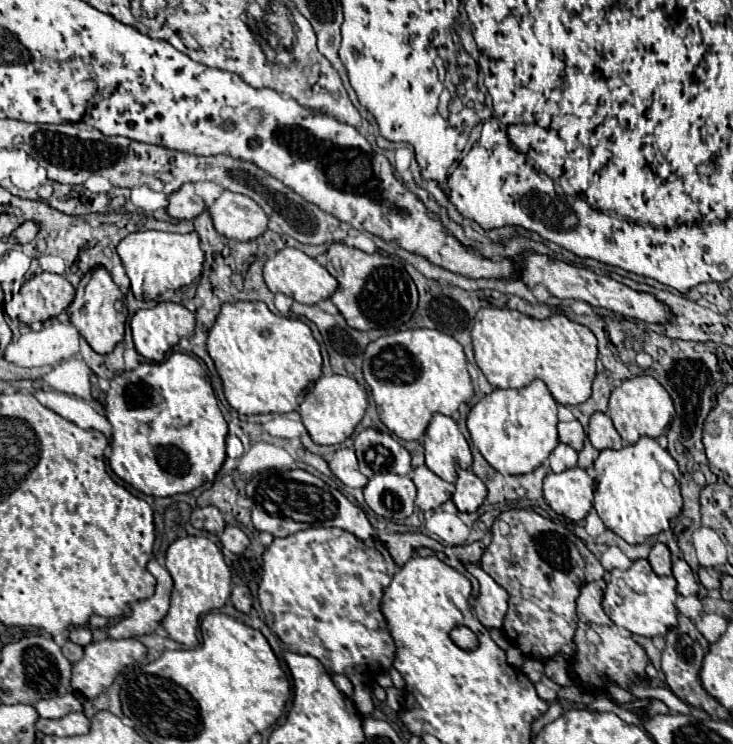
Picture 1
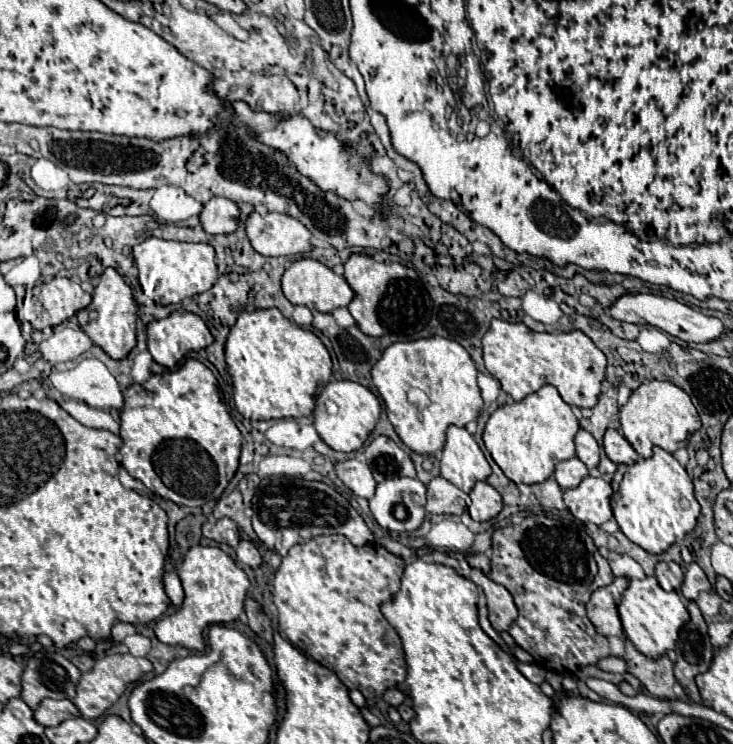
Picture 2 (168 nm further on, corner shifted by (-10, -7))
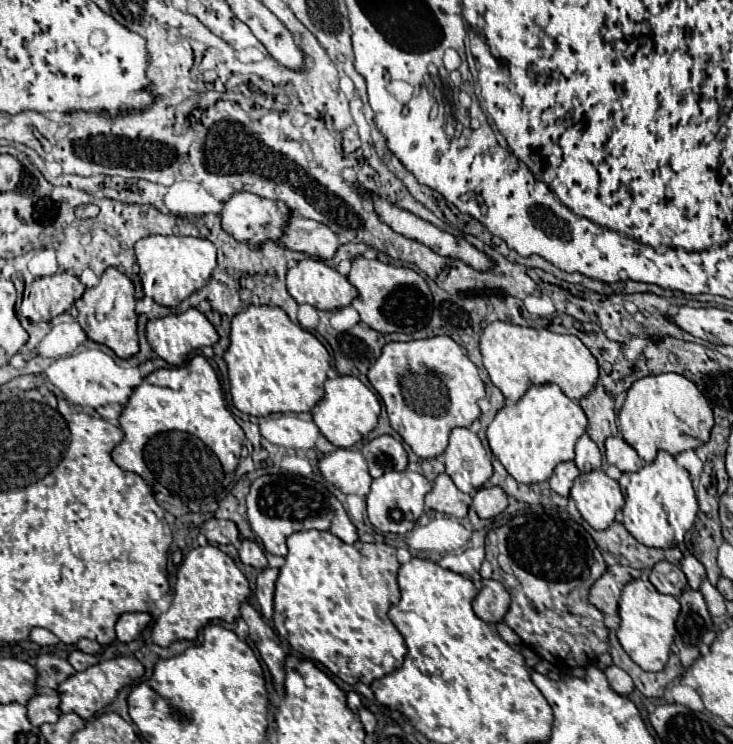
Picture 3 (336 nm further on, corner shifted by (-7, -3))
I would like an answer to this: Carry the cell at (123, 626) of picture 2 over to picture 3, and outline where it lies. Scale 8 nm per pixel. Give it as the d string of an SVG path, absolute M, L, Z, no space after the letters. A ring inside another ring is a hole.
M141 612L119 616L119 620L115 624L117 640L119 642L131 642L131 640L135 640L143 632L143 628L149 624L149 620L151 620L151 616L149 614L141 614Z

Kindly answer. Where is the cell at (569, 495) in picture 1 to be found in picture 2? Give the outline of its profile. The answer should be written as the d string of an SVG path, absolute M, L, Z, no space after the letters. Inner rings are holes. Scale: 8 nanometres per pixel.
M586 476L576 488L564 490L564 504L574 518L602 526L612 514L612 486L596 476Z

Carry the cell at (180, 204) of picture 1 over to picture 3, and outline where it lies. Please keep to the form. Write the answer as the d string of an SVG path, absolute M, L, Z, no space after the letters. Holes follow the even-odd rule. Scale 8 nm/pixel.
M241 190L241 192L235 192L227 202L223 202L219 216L221 216L221 228L225 232L229 232L239 242L247 242L251 248L257 248L259 242L277 240L281 236L281 228L289 216L289 210L285 204L263 200L251 192Z

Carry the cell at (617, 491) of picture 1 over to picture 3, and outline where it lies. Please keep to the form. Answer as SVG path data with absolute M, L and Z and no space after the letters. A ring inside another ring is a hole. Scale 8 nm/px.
M659 450L651 464L645 464L637 472L623 472L619 486L625 496L623 526L637 542L651 548L675 548L683 542L687 530L695 522L699 506L689 472L679 466L669 452Z

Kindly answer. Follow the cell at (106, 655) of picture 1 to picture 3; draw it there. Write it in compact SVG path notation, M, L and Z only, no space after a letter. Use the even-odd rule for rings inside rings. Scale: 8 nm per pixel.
M117 656L111 660L99 660L97 664L89 666L83 672L75 672L71 678L67 678L59 688L59 698L61 698L61 712L75 712L83 720L93 718L97 712L101 712L105 706L109 706L117 692L143 678L143 664L135 656Z

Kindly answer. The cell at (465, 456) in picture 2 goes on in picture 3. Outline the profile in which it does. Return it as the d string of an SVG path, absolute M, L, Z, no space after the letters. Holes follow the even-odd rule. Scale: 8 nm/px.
M469 428L451 430L449 446L445 450L445 472L465 494L475 492L491 478L491 460L477 434Z

